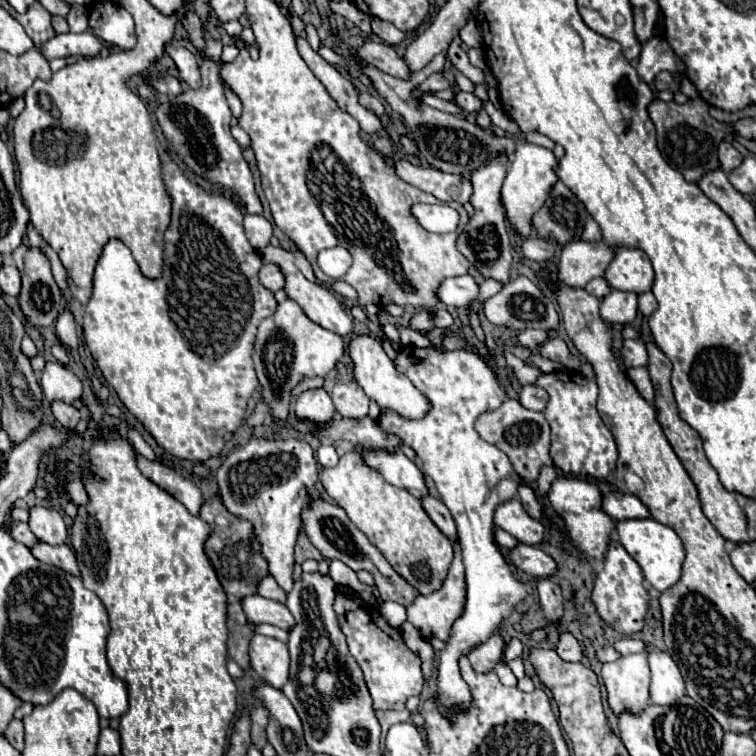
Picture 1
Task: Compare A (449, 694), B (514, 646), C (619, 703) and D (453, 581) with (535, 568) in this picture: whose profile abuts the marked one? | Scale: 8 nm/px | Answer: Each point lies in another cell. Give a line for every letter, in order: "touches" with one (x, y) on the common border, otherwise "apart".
A: touches (508, 561)
B: apart
C: apart
D: apart

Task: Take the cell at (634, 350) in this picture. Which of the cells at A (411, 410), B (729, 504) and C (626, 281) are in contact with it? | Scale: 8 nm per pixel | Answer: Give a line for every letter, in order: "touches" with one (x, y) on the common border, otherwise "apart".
A: apart
B: touches (647, 354)
C: apart

